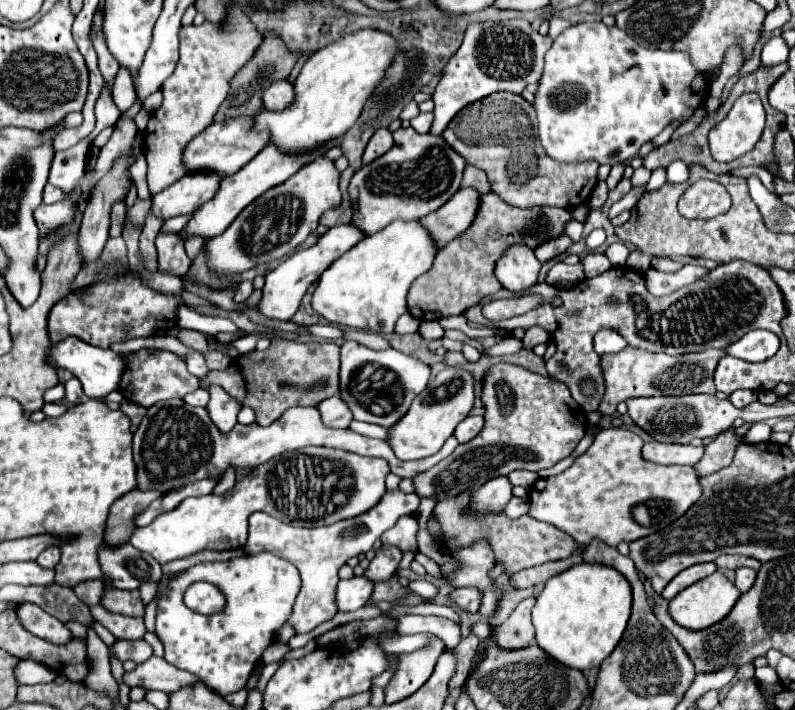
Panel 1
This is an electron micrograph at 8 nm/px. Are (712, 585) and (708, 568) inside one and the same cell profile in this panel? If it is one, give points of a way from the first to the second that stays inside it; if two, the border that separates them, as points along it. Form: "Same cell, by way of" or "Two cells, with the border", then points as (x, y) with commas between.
Two cells, with the border (692, 584), (707, 578), (707, 576), (711, 576), (711, 574), (717, 571)

